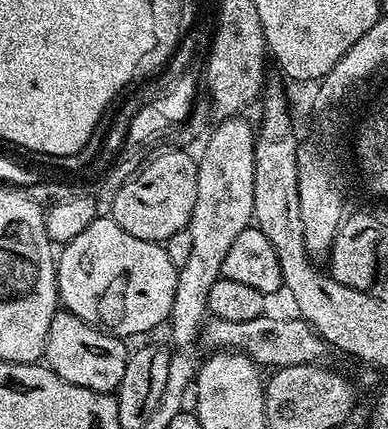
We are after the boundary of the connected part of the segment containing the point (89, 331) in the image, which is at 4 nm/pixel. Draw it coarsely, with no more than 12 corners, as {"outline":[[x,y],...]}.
{"outline":[[59,309],[44,363],[72,385],[114,393],[128,347]]}

